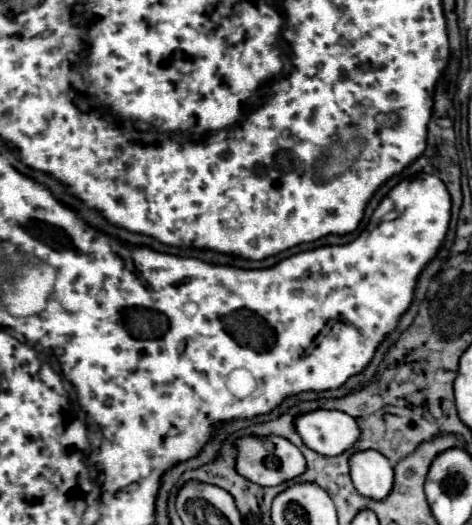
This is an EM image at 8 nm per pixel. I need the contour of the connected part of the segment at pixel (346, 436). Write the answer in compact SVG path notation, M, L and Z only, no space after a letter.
M316 410L296 418L304 444L322 456L340 456L360 440L358 422L338 410Z

